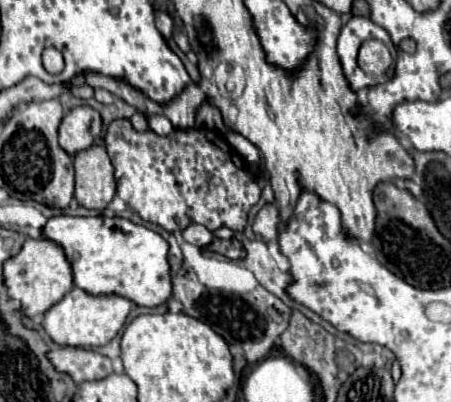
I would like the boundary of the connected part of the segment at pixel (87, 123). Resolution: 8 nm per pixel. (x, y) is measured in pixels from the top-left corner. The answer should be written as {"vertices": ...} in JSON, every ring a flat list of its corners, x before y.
{"vertices":[[80,105,70,109,58,127,58,139,60,147,68,153,74,155,82,149,88,149,94,139,102,131,102,119,100,113,88,105]]}

